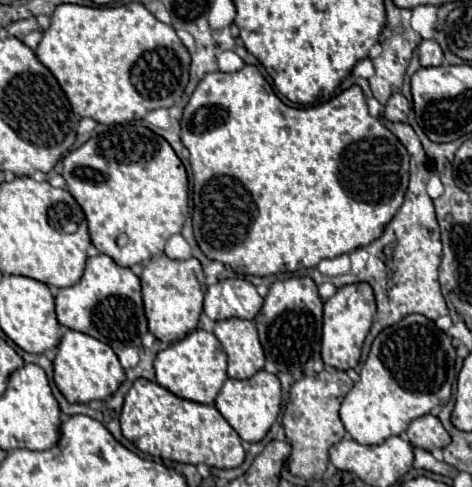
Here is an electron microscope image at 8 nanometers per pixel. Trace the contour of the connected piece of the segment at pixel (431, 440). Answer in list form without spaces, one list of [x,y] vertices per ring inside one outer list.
[[[423,415],[415,419],[407,429],[409,441],[413,447],[421,447],[425,451],[431,451],[435,447],[445,447],[451,443],[449,433],[441,425],[441,421],[435,415]]]

